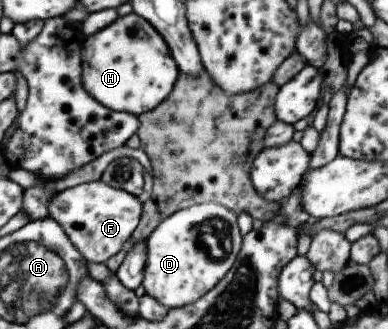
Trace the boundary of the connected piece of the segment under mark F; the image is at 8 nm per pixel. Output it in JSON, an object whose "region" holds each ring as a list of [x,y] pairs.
{"region":[[[100,180],[59,191],[49,203],[48,209],[50,217],[62,228],[84,260],[105,264],[129,245],[142,215],[142,203],[143,199],[110,187]]]}

